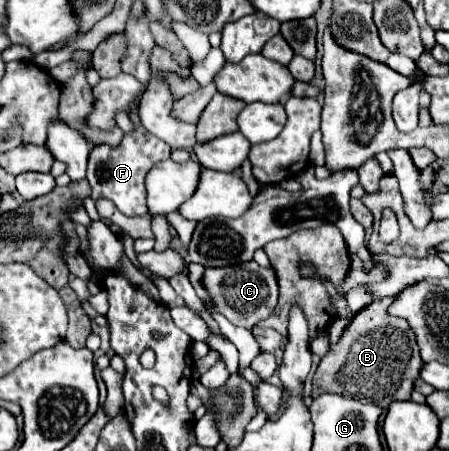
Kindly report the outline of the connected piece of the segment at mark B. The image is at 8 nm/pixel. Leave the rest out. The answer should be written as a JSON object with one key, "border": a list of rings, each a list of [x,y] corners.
{"border":[[[392,297],[374,301],[352,317],[340,341],[330,347],[330,353],[322,357],[314,373],[314,399],[322,393],[338,393],[364,403],[374,403],[382,409],[388,409],[394,401],[410,399],[414,381],[420,377],[424,361],[420,359],[410,325],[404,319],[386,315],[386,307],[390,303]]]}

